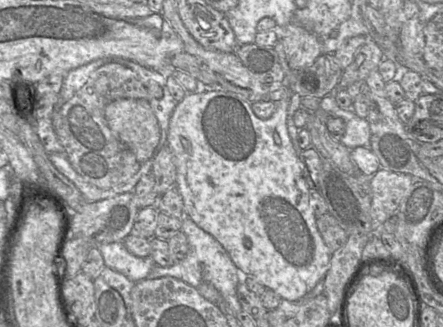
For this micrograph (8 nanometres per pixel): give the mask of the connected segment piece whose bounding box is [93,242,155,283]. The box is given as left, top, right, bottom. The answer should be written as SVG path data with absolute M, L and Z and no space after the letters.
M123 242L93 245L101 252L106 267L117 271L134 283L148 278L155 265L151 257L131 254Z

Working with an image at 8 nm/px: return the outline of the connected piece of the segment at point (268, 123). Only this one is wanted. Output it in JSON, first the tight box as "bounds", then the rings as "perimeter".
{"bounds":[167,89,331,301],"perimeter":[[[202,89],[187,93],[177,103],[170,118],[167,145],[173,154],[174,165],[176,167],[176,187],[182,196],[189,217],[224,247],[243,276],[253,277],[267,289],[272,289],[279,294],[282,299],[296,301],[310,292],[319,281],[324,279],[330,267],[331,251],[317,228],[317,217],[310,205],[310,189],[316,188],[307,167],[300,157],[300,152],[294,147],[288,133],[287,116],[292,94],[293,92],[289,89],[289,94],[285,98],[281,101],[274,102],[276,103],[276,110],[273,115],[268,119],[261,119],[253,112],[251,103],[242,95],[223,89]]]}

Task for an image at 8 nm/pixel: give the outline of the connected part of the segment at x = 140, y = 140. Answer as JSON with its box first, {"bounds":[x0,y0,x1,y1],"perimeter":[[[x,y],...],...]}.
{"bounds":[104,99,160,162],"perimeter":[[[117,99],[105,107],[104,114],[112,133],[134,153],[138,162],[154,158],[160,127],[149,101]]]}

